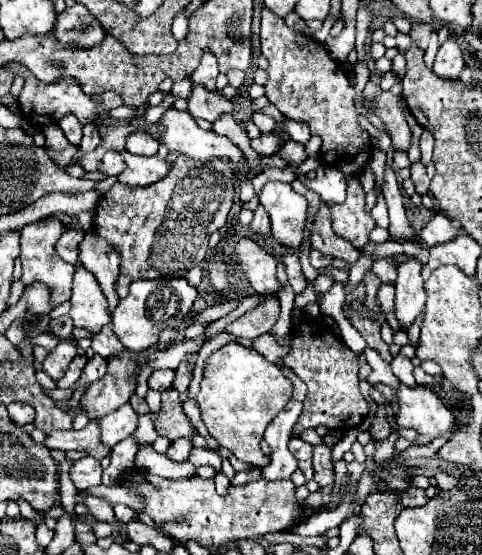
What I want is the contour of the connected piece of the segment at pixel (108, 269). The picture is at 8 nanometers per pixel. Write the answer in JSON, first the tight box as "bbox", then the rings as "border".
{"bbox":[79,233,119,313],"border":[[[87,233],[87,239],[83,239],[79,247],[79,261],[87,271],[91,271],[97,277],[103,295],[109,301],[111,313],[119,303],[119,295],[115,291],[115,279],[119,275],[119,255],[105,239],[101,239],[95,233]]]}

